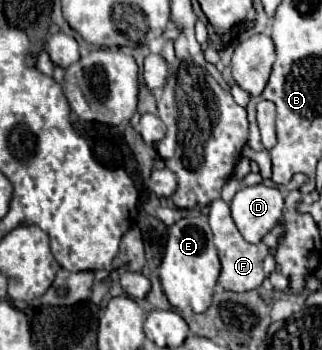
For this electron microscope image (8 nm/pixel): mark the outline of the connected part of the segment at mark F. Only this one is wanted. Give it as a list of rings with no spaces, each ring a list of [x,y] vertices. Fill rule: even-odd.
[[[214,200],[210,206],[210,214],[208,214],[208,224],[212,228],[214,234],[214,246],[218,250],[220,262],[222,262],[222,272],[218,278],[218,284],[224,290],[232,290],[232,292],[246,292],[246,290],[254,290],[256,286],[262,284],[264,278],[268,278],[270,272],[276,270],[276,260],[274,260],[274,252],[276,252],[276,244],[278,238],[284,234],[284,226],[276,226],[258,246],[248,244],[242,234],[238,232],[232,216],[230,216],[230,208],[224,200]]]

